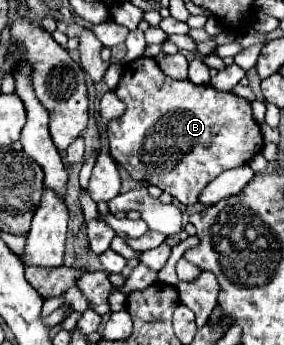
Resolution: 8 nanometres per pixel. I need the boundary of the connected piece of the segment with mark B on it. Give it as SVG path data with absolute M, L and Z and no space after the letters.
M140 57L128 63L114 91L126 103L126 113L108 125L110 155L130 173L132 179L160 187L182 205L194 205L200 191L210 181L228 169L246 165L264 145L260 127L252 119L250 101L234 95L232 91L226 93L216 91L210 85L194 85L188 79L172 79L152 57Z

